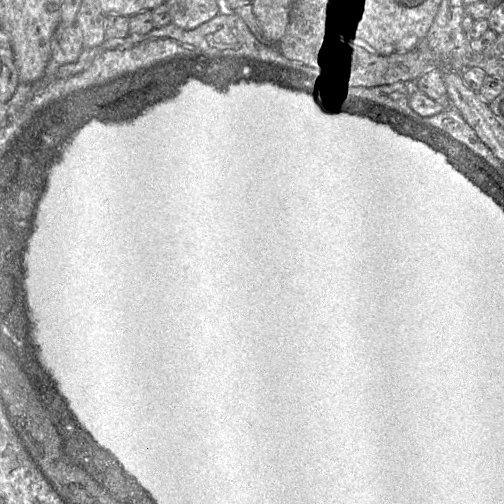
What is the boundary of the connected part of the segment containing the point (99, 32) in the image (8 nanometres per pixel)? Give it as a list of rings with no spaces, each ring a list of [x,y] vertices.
[[[81,2],[75,24],[81,31],[84,48],[93,48],[104,42],[106,17],[95,5]]]

